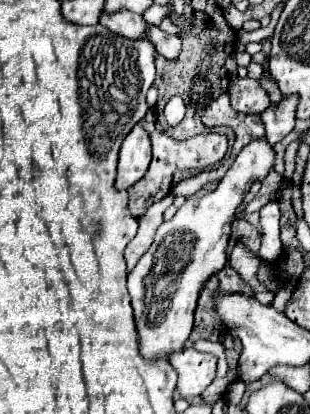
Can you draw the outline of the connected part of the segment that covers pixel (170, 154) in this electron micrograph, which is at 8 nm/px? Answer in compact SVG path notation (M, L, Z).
M146 124L146 130L148 130L150 140L152 140L152 162L150 162L150 168L144 174L144 178L138 180L132 188L128 188L128 194L130 194L130 212L136 218L140 218L148 210L150 204L162 200L170 192L170 188L172 188L172 176L174 176L174 172L178 168L182 168L182 170L204 170L204 168L216 166L224 158L226 148L228 148L226 136L216 134L216 132L200 134L200 136L188 138L188 140L174 140L174 138L170 138L164 132L158 132L152 124Z

